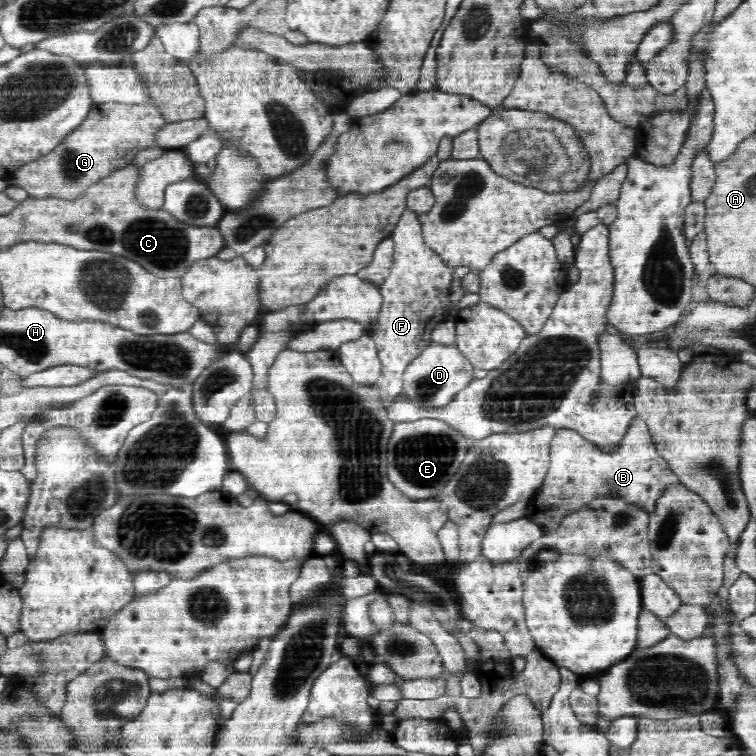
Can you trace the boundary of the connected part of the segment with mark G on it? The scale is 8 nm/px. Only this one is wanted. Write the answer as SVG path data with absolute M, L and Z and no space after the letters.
M95 103L89 116L76 130L65 136L54 150L24 164L12 174L10 182L23 188L32 198L55 196L63 200L78 200L92 184L98 184L112 172L131 166L140 150L156 147L155 132L166 125L165 118L154 106Z

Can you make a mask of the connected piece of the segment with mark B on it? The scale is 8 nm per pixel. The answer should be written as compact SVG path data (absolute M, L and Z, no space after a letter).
M641 418L630 424L614 452L600 450L598 445L575 430L559 428L550 446L549 461L542 486L527 501L525 512L525 518L538 526L544 536L554 532L568 514L586 506L594 498L620 498L650 513L657 508L662 492L674 484L681 484L680 477L658 452L649 428Z

